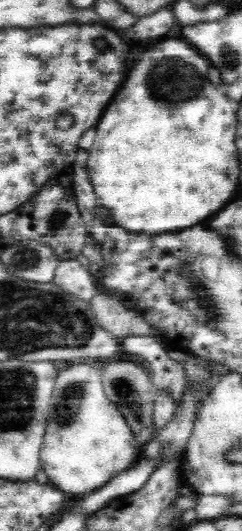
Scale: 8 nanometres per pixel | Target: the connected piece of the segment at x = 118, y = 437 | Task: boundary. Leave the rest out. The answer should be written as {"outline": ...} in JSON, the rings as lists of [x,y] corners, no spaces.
{"outline":[[[93,363],[70,368],[64,364],[55,380],[39,462],[48,482],[67,496],[80,498],[94,492],[140,460],[142,445],[134,440],[122,413],[107,400],[102,376]]]}

